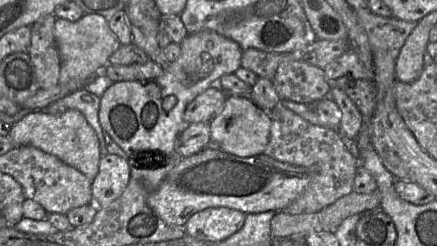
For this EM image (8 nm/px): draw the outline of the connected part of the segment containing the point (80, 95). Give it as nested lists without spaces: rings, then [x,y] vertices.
[[[81,88],[59,99],[57,102],[66,108],[79,110],[84,115],[98,137],[100,155],[106,155],[108,153],[106,141],[98,118],[100,97],[90,93],[85,88]]]

